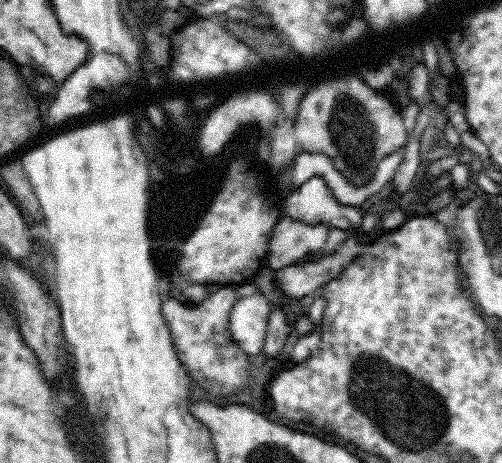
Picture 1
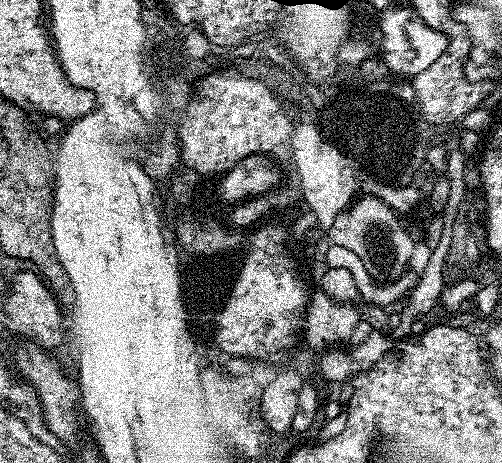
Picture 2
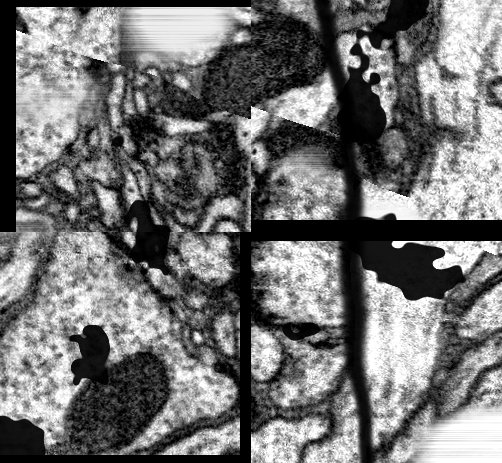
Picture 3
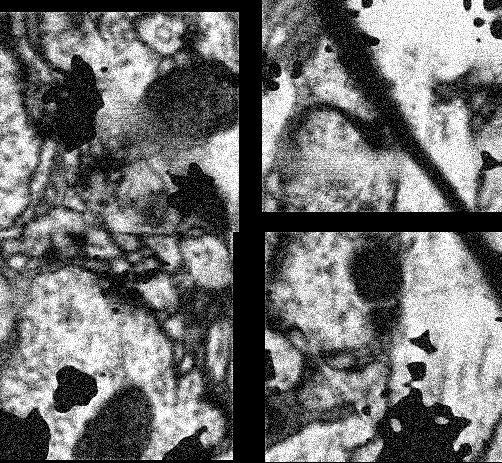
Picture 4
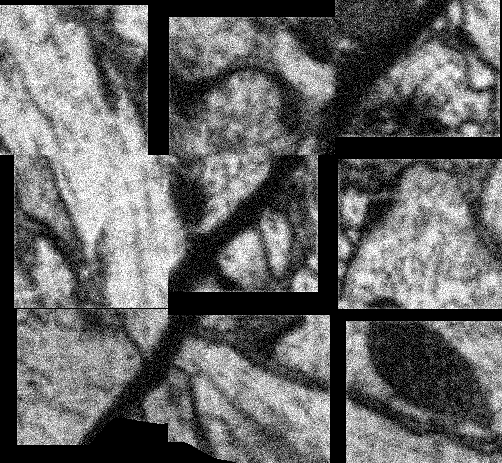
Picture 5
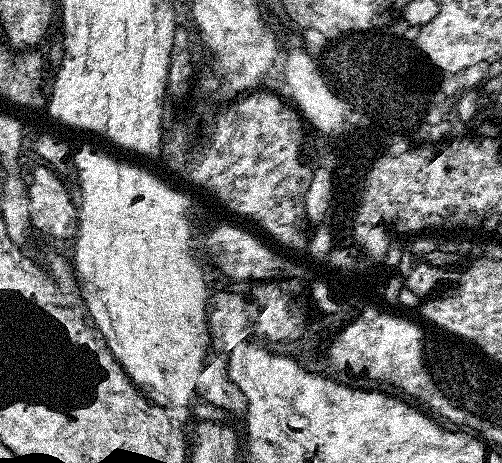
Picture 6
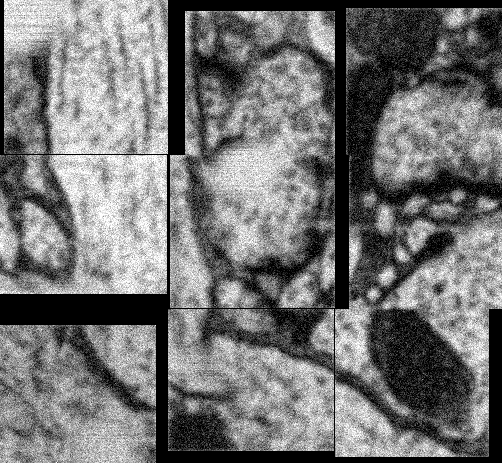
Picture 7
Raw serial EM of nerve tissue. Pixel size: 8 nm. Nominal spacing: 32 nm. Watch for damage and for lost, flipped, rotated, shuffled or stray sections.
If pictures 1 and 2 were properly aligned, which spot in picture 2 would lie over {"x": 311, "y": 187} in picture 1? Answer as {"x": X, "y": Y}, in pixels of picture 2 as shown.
{"x": 339, "y": 273}

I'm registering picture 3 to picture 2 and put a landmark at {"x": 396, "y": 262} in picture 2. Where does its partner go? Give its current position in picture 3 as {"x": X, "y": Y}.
{"x": 168, "y": 188}

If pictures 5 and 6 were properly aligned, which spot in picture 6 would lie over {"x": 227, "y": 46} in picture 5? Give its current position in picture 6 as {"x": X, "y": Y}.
{"x": 248, "y": 65}

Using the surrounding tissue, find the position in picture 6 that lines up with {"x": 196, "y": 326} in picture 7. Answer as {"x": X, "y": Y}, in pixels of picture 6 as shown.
{"x": 192, "y": 354}

